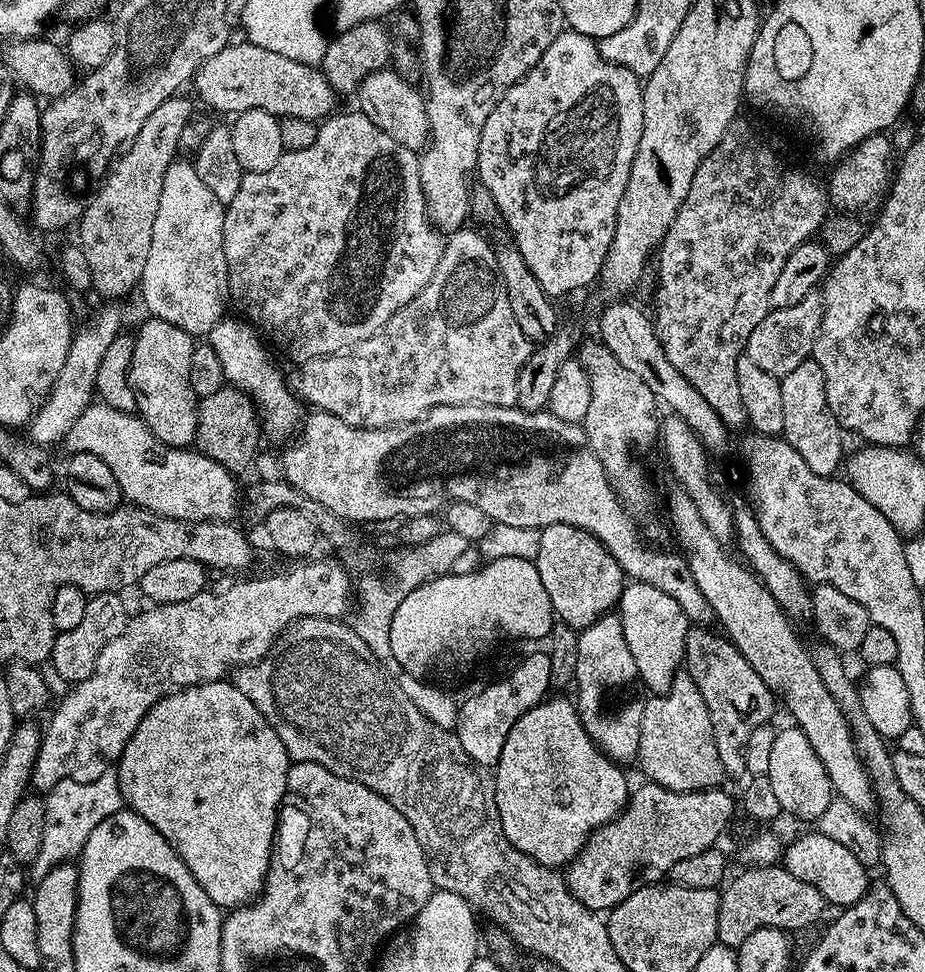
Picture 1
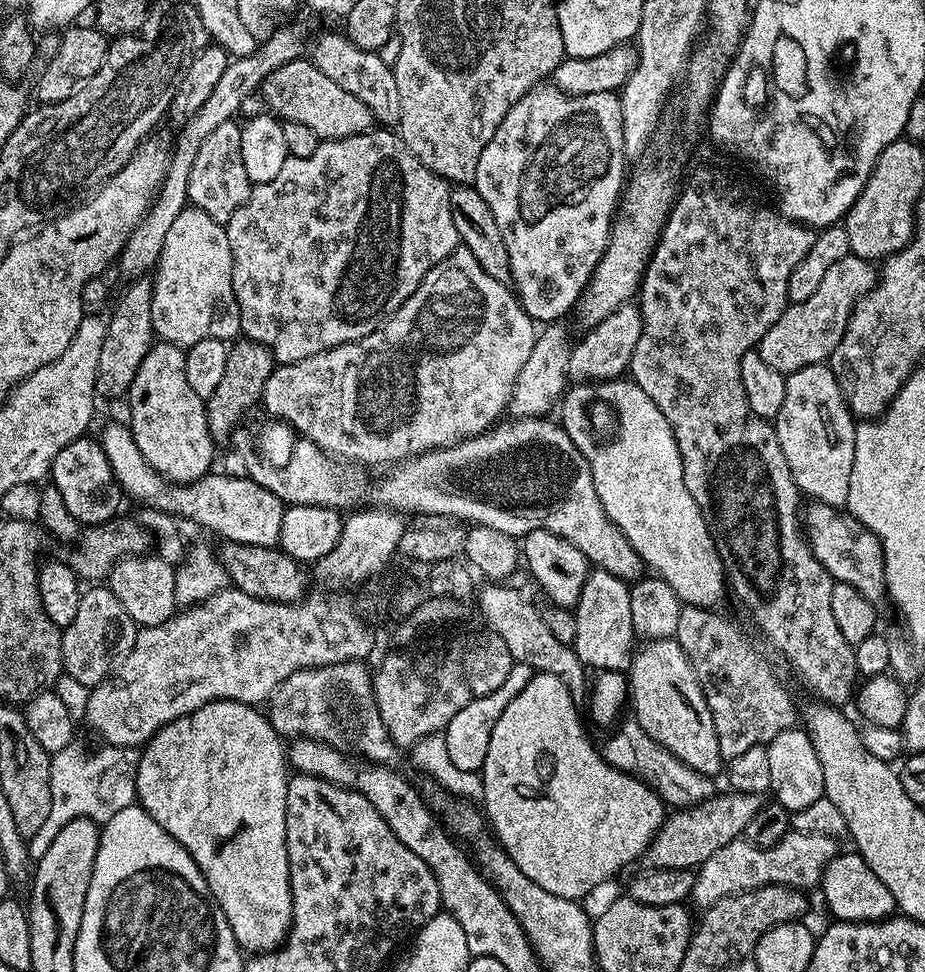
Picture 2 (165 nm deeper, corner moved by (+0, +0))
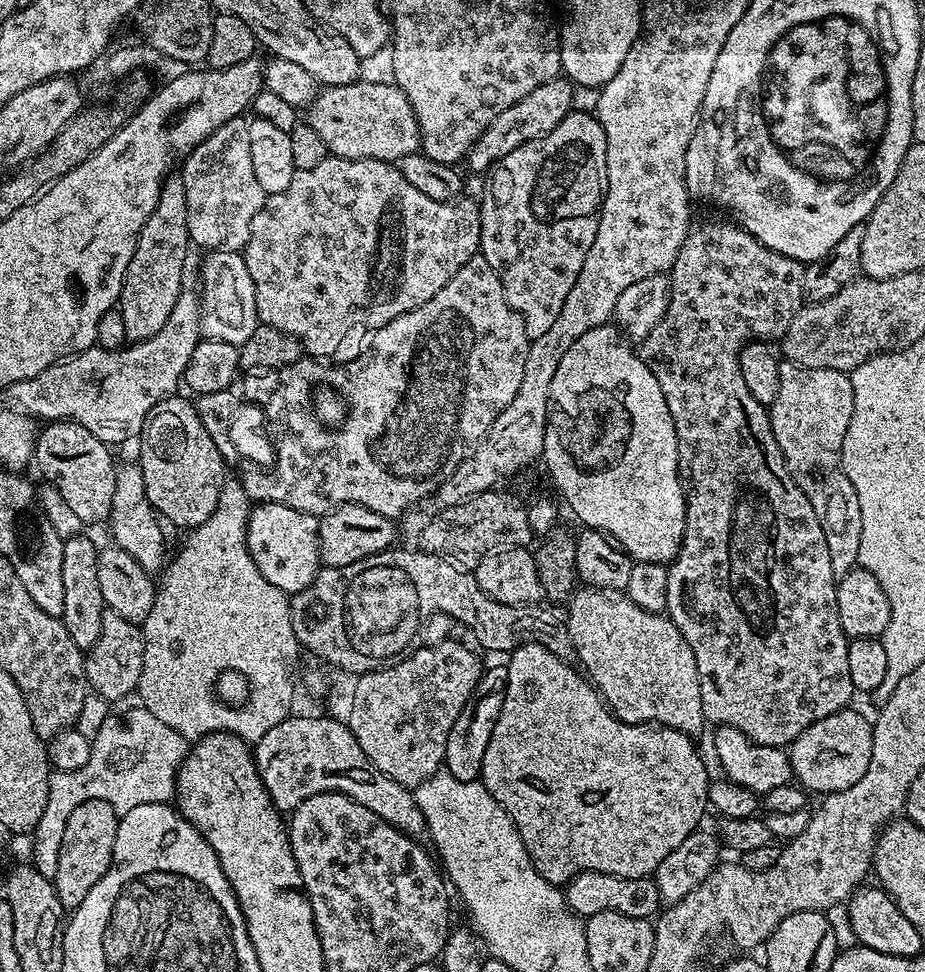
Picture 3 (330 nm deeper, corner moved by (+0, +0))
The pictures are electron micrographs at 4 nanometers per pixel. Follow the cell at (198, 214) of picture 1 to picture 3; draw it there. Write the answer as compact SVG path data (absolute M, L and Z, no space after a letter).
M212 250L205 256L208 257L200 268L198 283L201 337L242 345L260 323L254 298L254 278L250 278L250 270L246 270L246 262L240 252Z

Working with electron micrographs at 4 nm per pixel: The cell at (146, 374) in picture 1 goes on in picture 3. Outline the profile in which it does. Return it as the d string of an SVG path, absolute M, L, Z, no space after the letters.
M180 394L167 396L162 402L158 402L154 410L150 410L142 426L138 437L139 444L138 463L146 486L146 498L152 503L153 509L176 528L191 530L202 526L202 522L206 522L206 518L214 514L214 506L218 506L218 494L222 494L226 479L226 465L218 448L214 446L213 439L207 433L207 428L197 412L197 405L192 400L183 400Z

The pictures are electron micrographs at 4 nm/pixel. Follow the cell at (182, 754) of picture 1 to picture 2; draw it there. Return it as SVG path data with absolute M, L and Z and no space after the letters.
M215 700L214 702L210 702L206 706L202 706L198 710L194 710L190 714L186 714L182 718L178 718L174 722L170 722L166 726L159 728L151 740L143 745L142 751L139 753L140 765L137 768L136 799L139 807L144 808L150 814L150 818L154 818L154 822L158 822L158 826L162 826L162 830L166 830L166 834L170 834L170 838L174 838L174 842L181 844L190 854L190 858L194 858L198 870L202 870L202 878L206 878L206 886L210 886L210 894L214 894L218 906L222 906L222 914L226 914L226 922L230 922L230 930L234 930L234 938L240 943L241 949L248 954L275 952L288 939L288 930L292 926L292 891L290 890L290 866L288 865L288 851L286 850L286 790L288 789L290 779L290 765L286 759L285 741L274 730L271 719L265 713L263 716L260 711L259 707L234 702L233 700Z

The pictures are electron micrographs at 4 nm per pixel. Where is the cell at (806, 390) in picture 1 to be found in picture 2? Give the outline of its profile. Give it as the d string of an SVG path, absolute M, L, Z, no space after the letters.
M827 363L802 366L802 370L787 373L786 399L782 401L782 410L775 418L774 427L796 487L805 497L812 496L808 498L831 508L843 509L847 505L850 494L850 470L854 470L856 425L857 421L848 409L842 390L838 386L838 378L834 378Z

